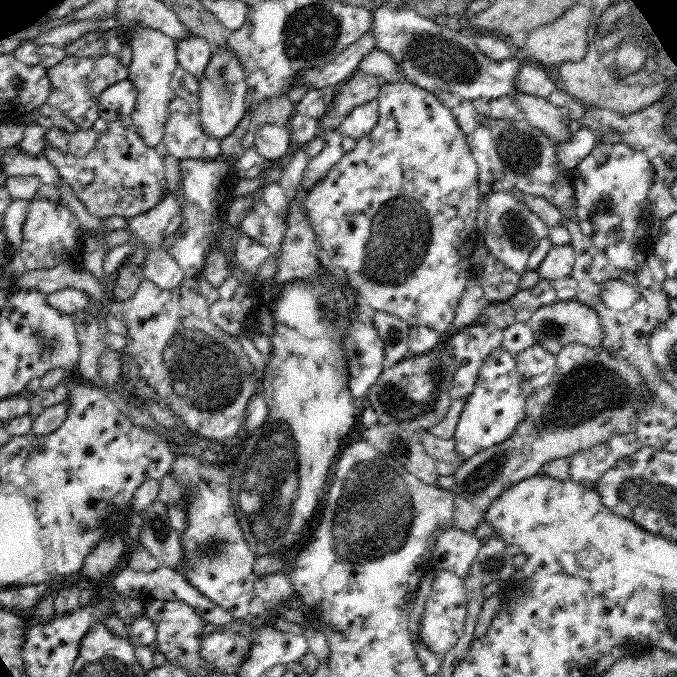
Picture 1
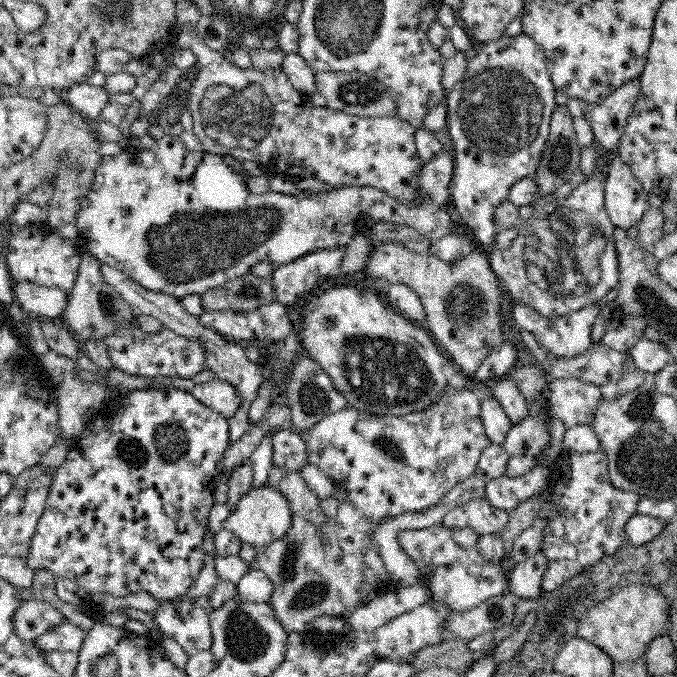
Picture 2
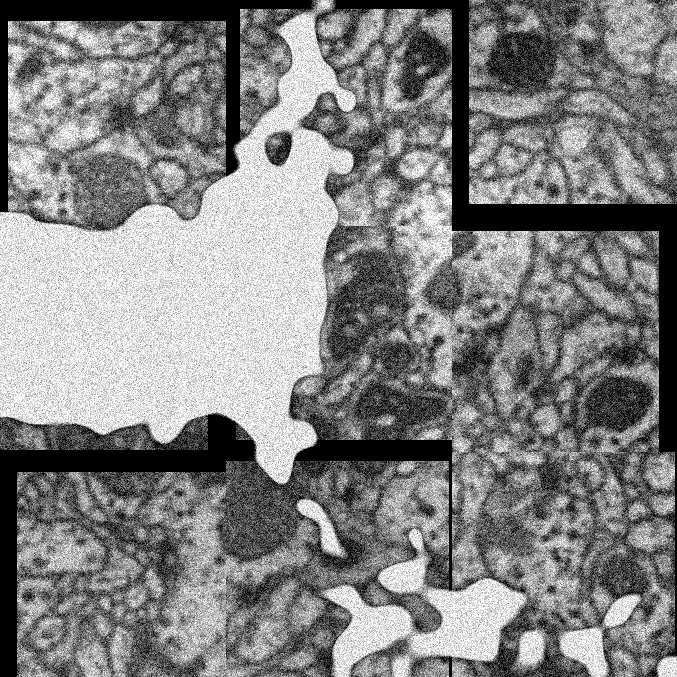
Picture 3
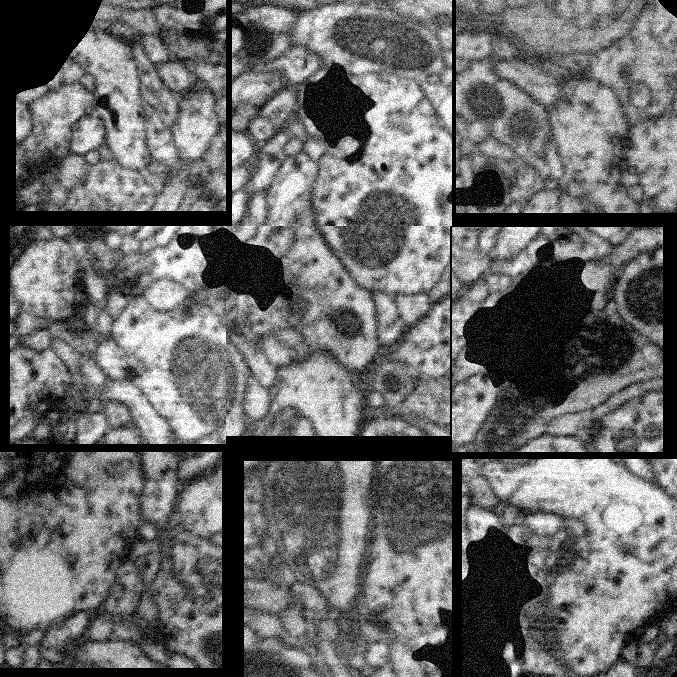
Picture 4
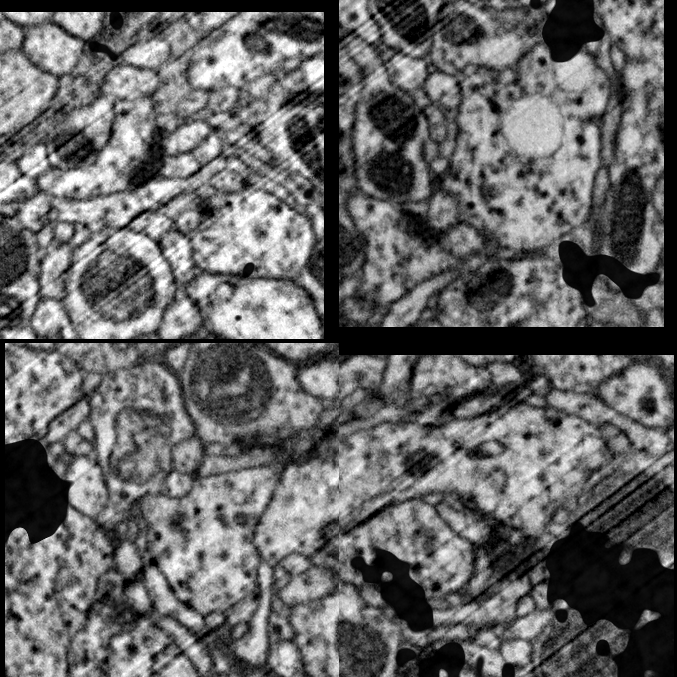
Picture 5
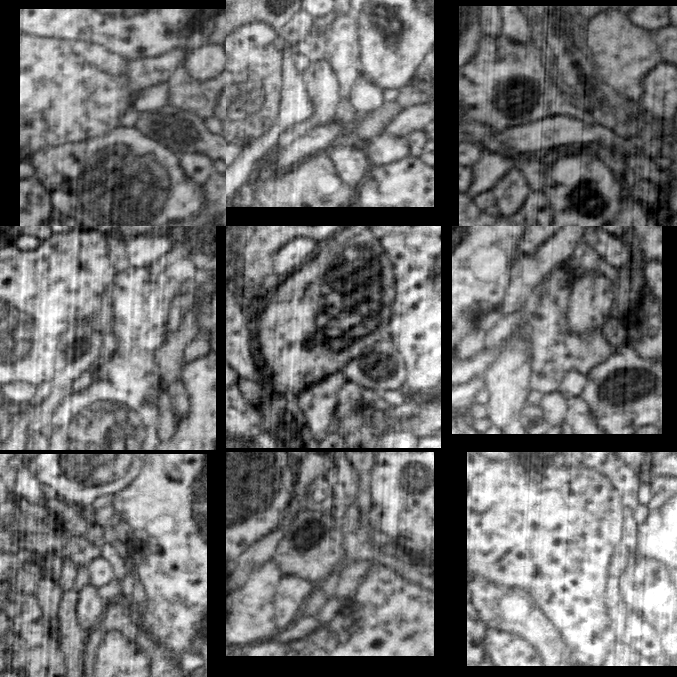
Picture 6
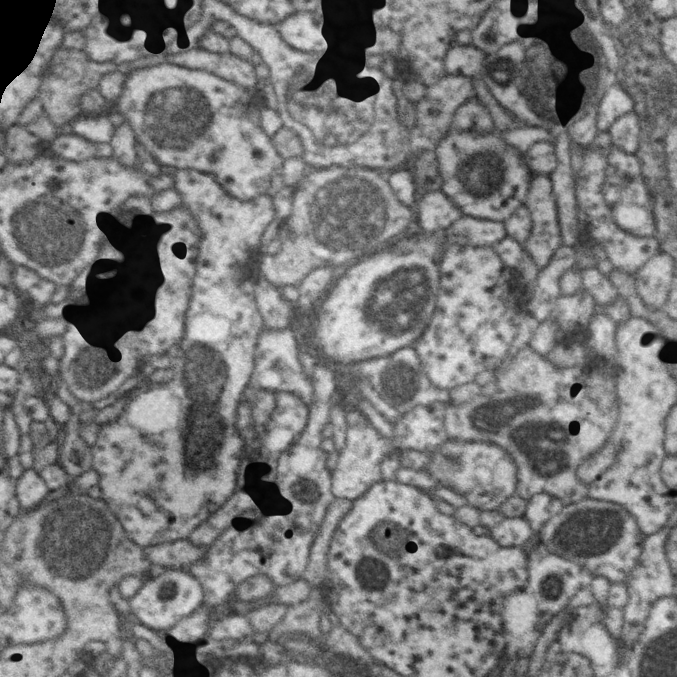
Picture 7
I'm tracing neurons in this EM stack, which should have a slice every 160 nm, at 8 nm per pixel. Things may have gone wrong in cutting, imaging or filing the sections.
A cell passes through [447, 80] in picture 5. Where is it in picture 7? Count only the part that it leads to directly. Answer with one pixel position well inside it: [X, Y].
[515, 532]

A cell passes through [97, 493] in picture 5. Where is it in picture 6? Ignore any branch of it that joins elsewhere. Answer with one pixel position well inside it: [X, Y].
[208, 62]

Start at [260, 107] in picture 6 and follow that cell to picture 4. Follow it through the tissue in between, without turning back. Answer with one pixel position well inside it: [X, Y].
[111, 195]

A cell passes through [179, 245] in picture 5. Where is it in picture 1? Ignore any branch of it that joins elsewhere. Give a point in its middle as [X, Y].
[272, 141]

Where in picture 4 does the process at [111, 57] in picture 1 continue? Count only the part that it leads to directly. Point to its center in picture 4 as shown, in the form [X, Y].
[55, 114]

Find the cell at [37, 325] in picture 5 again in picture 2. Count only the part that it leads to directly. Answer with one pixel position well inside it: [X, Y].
[573, 402]

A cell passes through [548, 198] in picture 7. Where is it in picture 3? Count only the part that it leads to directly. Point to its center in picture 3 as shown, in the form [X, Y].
[487, 143]

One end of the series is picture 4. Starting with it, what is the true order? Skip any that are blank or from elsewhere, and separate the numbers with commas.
4, 1, 3, 6, 2, 7, 5

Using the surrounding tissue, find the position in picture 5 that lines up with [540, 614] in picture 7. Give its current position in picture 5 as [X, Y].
[494, 31]

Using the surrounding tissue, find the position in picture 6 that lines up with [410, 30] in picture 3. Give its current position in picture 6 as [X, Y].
[378, 3]

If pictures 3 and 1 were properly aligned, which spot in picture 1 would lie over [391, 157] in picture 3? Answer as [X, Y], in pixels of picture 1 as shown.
[257, 163]

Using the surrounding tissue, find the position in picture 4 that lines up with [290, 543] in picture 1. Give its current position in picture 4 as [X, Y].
[342, 557]

